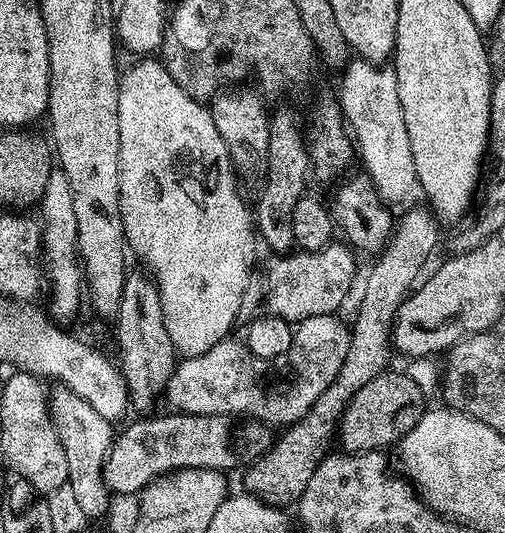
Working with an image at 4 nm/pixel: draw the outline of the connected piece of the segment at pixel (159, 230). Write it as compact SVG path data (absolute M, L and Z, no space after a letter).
M141 58L134 68L124 69L119 86L119 206L123 218L123 230L127 241L127 248L146 264L148 275L152 276L157 283L159 298L163 306L163 322L167 326L167 334L171 334L171 342L174 349L182 357L198 356L211 346L215 346L220 340L228 337L234 330L233 323L238 323L241 314L241 303L243 302L243 290L247 290L249 276L255 267L257 256L257 244L259 248L259 237L255 227L255 216L245 205L241 192L237 189L239 177L233 170L233 163L229 157L227 146L223 138L219 138L219 130L215 130L215 122L211 118L208 107L202 101L191 98L167 74L164 64L157 58Z

